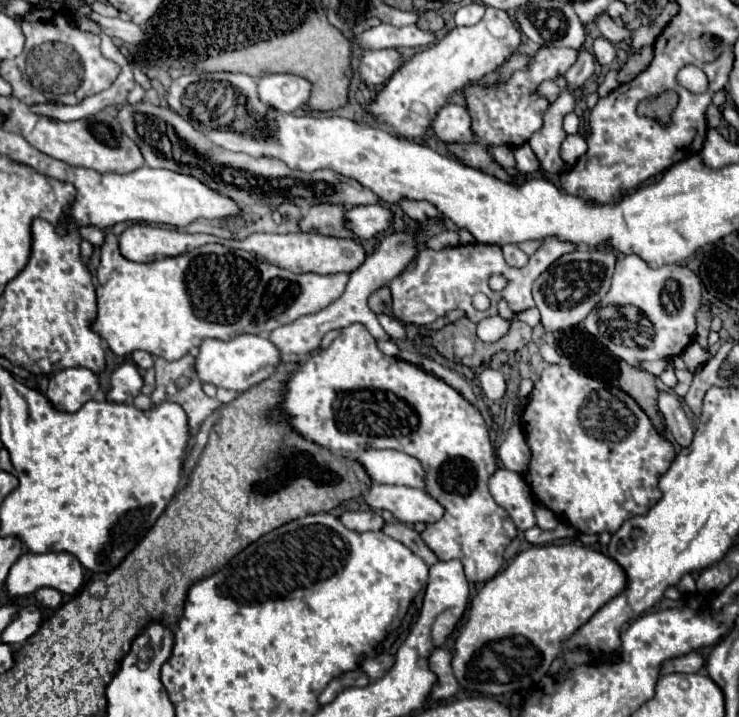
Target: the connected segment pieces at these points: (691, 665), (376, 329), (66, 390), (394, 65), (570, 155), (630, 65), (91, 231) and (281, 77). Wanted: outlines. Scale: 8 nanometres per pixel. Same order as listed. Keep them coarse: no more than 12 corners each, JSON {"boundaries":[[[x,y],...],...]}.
{"boundaries":[[[698,652],[670,658],[660,666],[662,674],[694,674],[704,666]],[[410,234],[386,236],[344,294],[270,332],[282,354],[310,354],[326,332],[360,322],[390,340],[366,300],[416,256]],[[64,368],[50,378],[46,398],[76,412],[98,392],[88,368]],[[396,48],[366,50],[358,72],[380,86],[402,66]],[[580,134],[566,136],[560,156],[574,166],[586,152],[586,140]],[[654,46],[628,56],[618,82],[634,80],[654,58]],[[82,228],[82,238],[94,246],[104,244],[104,232],[98,228]],[[294,74],[258,78],[258,98],[294,112],[310,96],[310,82]]]}

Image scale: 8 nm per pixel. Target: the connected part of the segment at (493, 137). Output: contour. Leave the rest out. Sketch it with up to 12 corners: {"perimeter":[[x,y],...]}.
{"perimeter":[[540,48],[506,84],[464,90],[474,144],[448,144],[500,180],[486,144],[528,142],[548,102],[538,84],[574,64],[574,48]]}

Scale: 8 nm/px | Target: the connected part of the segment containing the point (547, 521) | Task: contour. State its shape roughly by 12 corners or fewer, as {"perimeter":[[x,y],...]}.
{"perimeter":[[536,504],[538,528],[554,530],[558,526],[554,512]]}

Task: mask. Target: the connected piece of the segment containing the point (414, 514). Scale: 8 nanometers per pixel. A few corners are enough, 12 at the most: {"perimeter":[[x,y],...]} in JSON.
{"perimeter":[[372,484],[362,498],[400,522],[428,524],[444,508],[420,488]]}

